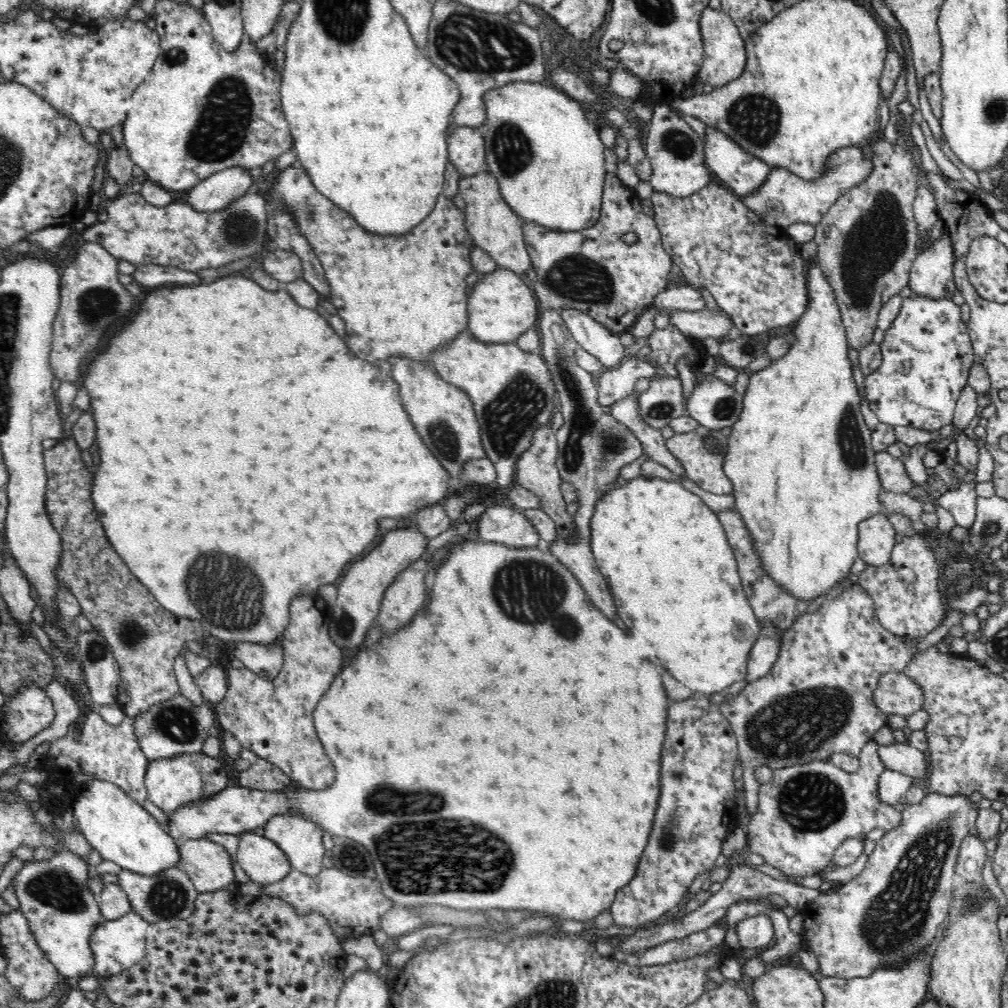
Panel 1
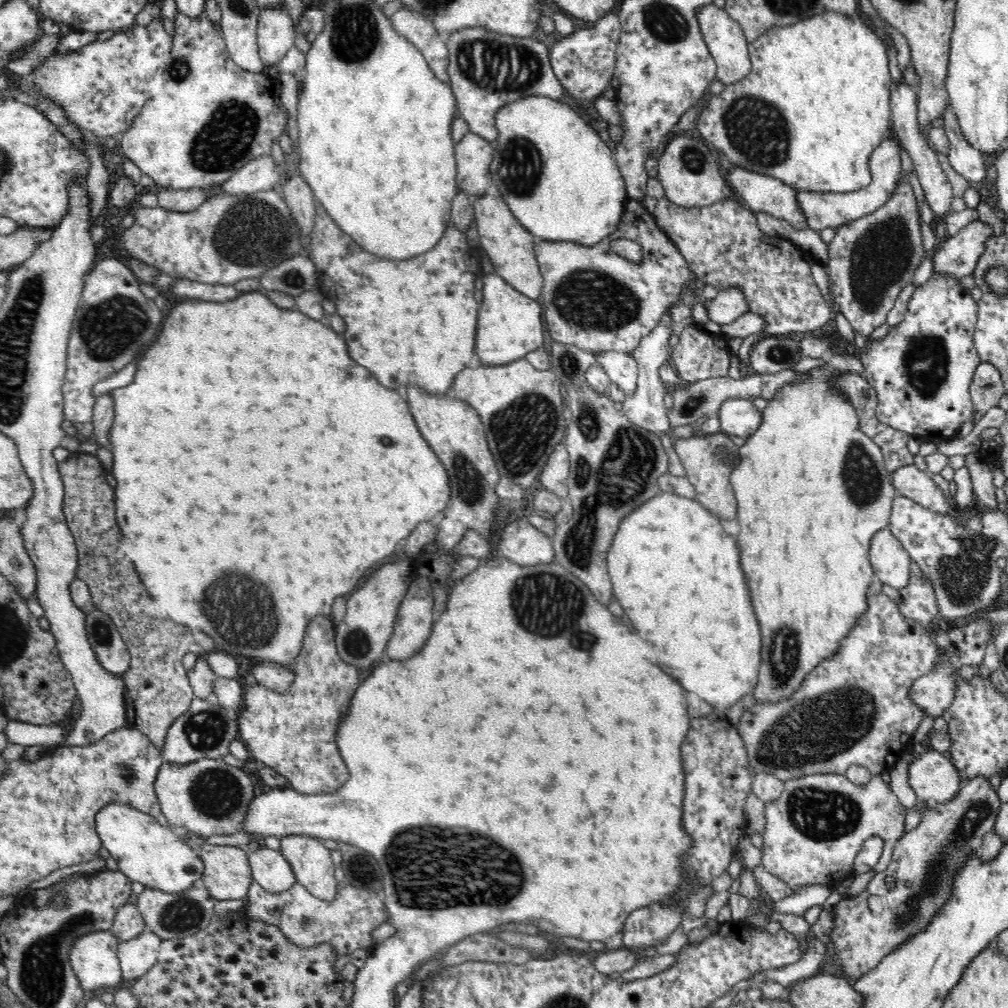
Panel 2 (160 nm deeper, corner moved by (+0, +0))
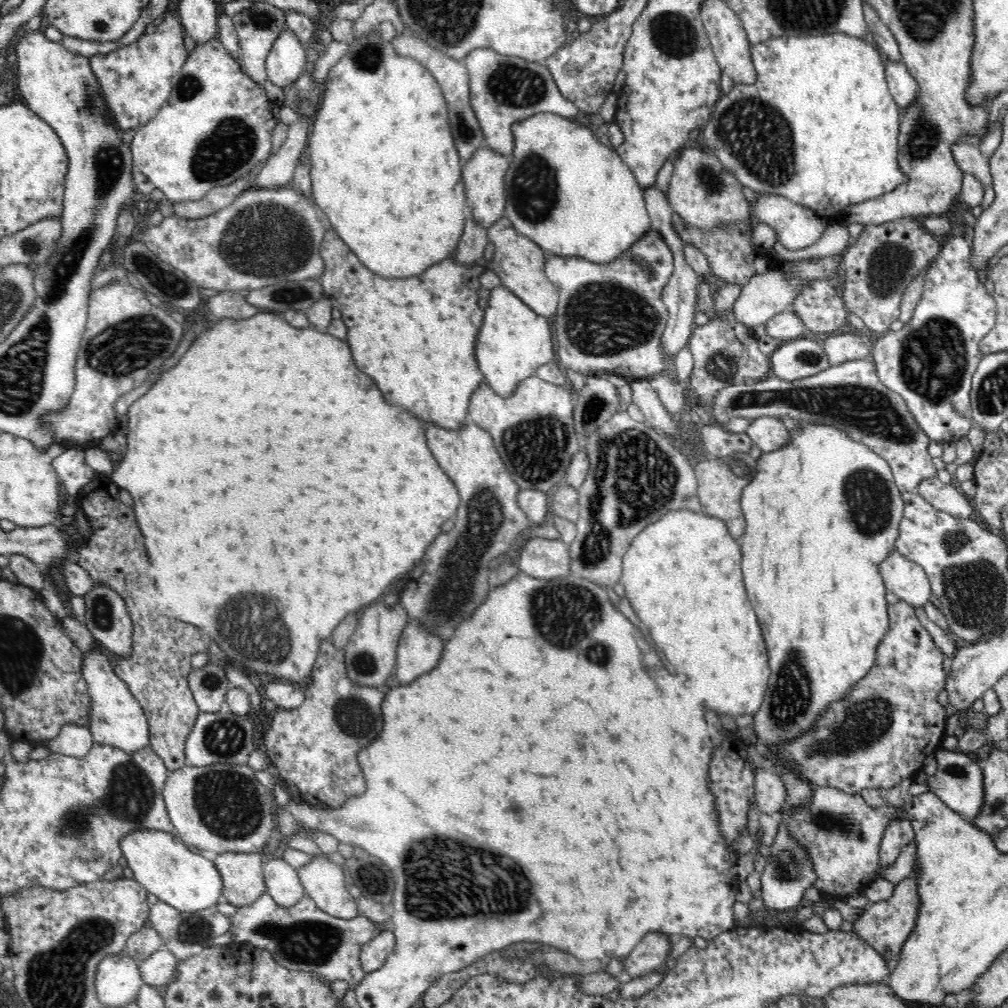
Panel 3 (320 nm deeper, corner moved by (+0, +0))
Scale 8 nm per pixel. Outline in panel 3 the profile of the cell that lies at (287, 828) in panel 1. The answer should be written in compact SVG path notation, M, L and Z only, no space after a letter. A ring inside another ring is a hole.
M312 855L315 856L315 859L309 865L298 870L305 894L311 896L318 908L328 913L329 916L344 920L356 919L359 916L357 902L347 890L343 874L344 867L338 866L322 856Z

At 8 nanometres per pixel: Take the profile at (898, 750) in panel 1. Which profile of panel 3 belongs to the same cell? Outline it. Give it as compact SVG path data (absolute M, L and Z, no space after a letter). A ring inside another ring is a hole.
M938 750L934 754L937 761L935 776L927 776L925 786L927 792L938 796L947 807L958 812L965 819L974 820L984 804L984 771L980 768L978 760L967 755L967 752L952 752Z

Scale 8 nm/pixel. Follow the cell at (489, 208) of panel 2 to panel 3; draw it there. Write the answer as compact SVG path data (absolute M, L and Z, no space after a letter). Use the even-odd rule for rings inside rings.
M505 215L486 228L487 237L494 244L494 254L491 270L500 278L501 284L511 290L524 304L527 304L536 314L548 320L553 320L558 308L558 289L550 282L545 273L546 258L544 251L533 241L522 236L513 227Z

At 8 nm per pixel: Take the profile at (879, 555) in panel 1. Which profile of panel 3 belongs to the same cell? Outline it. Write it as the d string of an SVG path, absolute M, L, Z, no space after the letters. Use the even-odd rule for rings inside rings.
M896 547L880 564L880 575L887 590L914 608L922 608L928 601L933 601L930 581L924 569L908 560Z

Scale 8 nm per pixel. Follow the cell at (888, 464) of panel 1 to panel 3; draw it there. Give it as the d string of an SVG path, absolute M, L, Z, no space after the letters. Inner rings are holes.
M938 477L924 478L918 484L916 492L920 493L922 498L930 502L936 509L956 518L969 519L974 514L974 507L956 483L944 484Z

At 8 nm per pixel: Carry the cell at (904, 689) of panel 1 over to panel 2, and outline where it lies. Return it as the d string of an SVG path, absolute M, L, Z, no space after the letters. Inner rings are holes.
M988 619L969 620L963 624L948 627L949 646L943 652L942 658L935 661L935 669L929 674L920 676L912 682L910 692L908 695L912 697L912 701L920 706L920 709L926 713L926 716L941 716L942 712L952 704L954 696L956 696L956 680L960 678L962 672L962 664L968 665L970 668L979 668L980 664L984 662L984 650L988 646L992 646L990 642L994 643L998 632L1000 632L1000 625Z

